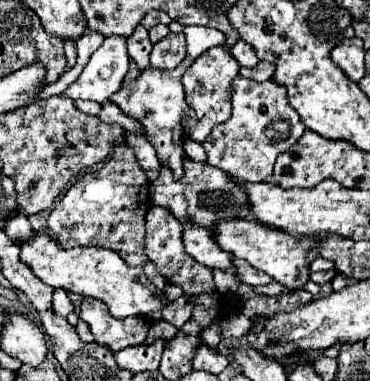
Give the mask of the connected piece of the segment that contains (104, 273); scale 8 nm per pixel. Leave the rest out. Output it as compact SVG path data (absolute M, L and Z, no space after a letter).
M34 233L30 239L20 243L20 261L26 263L36 277L40 277L54 289L64 289L68 293L78 293L102 301L108 307L108 311L118 319L130 315L148 315L152 311L166 307L164 293L146 279L144 271L128 267L120 259L120 255L108 249L96 247L62 249L46 233Z

